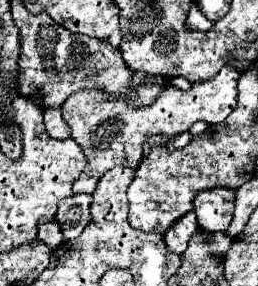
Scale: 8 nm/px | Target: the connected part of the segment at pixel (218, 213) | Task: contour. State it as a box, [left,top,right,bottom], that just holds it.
[193,189,235,233]

